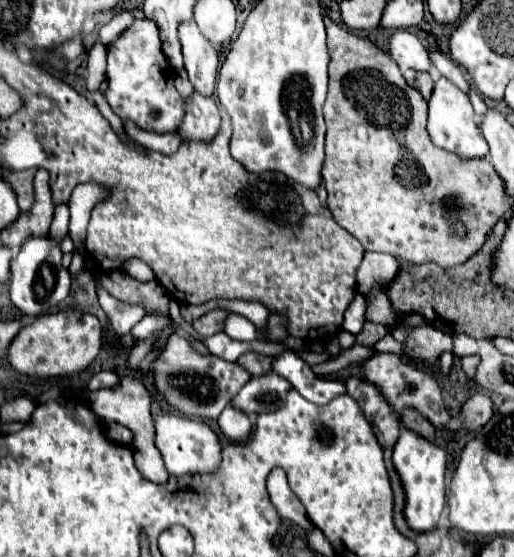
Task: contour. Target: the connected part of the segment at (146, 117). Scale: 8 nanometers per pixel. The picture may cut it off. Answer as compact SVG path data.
M137 18L117 42L109 44L105 98L121 120L133 120L139 128L155 134L177 132L185 116L185 100L179 96L173 80L173 68L169 68L161 50L161 38L155 22Z

